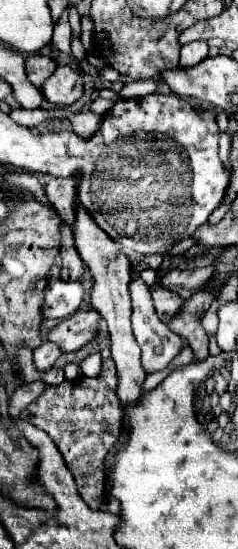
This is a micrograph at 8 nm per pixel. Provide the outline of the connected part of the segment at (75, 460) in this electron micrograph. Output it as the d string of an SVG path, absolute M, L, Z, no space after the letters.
M105 360L101 374L97 378L81 378L79 384L63 382L59 386L47 386L41 398L19 414L23 420L45 430L53 438L59 452L63 454L67 468L75 478L79 496L93 510L99 510L99 506L103 504L105 496L103 458L115 444L123 420L123 408L115 394L115 388L117 388L115 366L111 360Z

